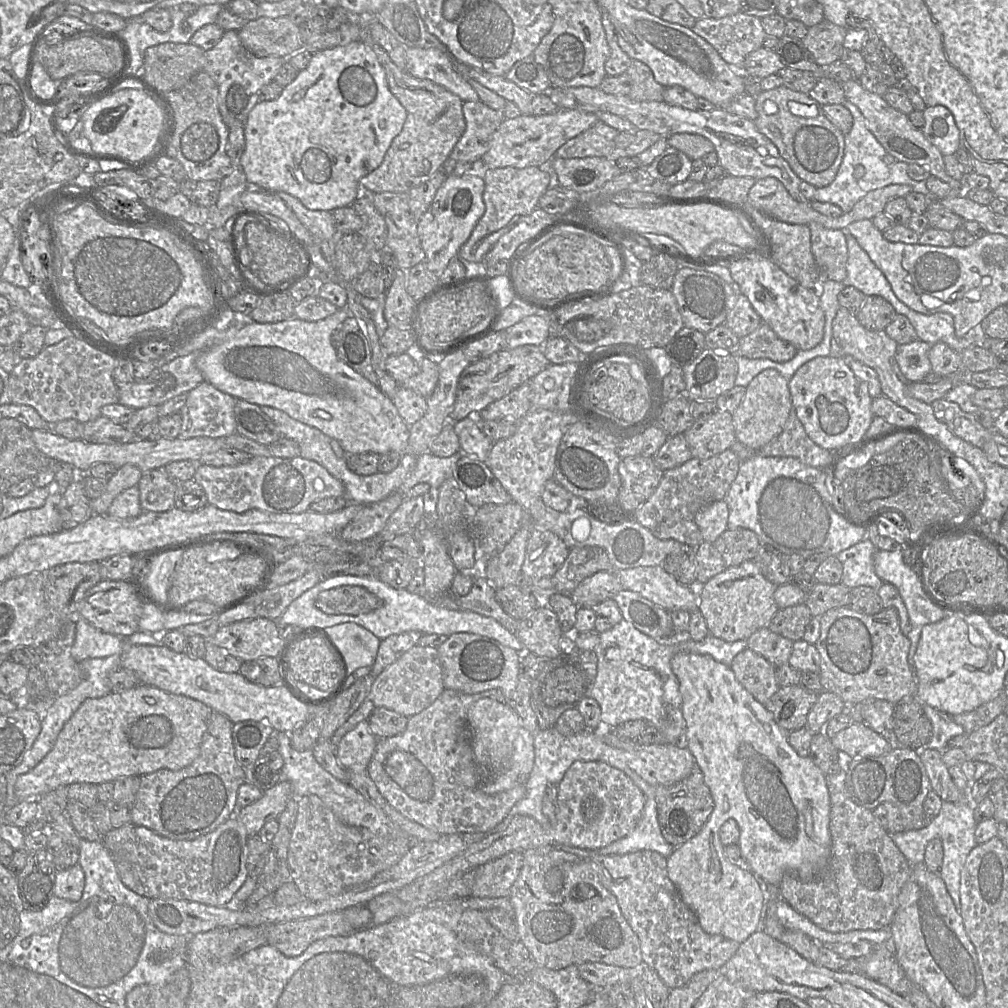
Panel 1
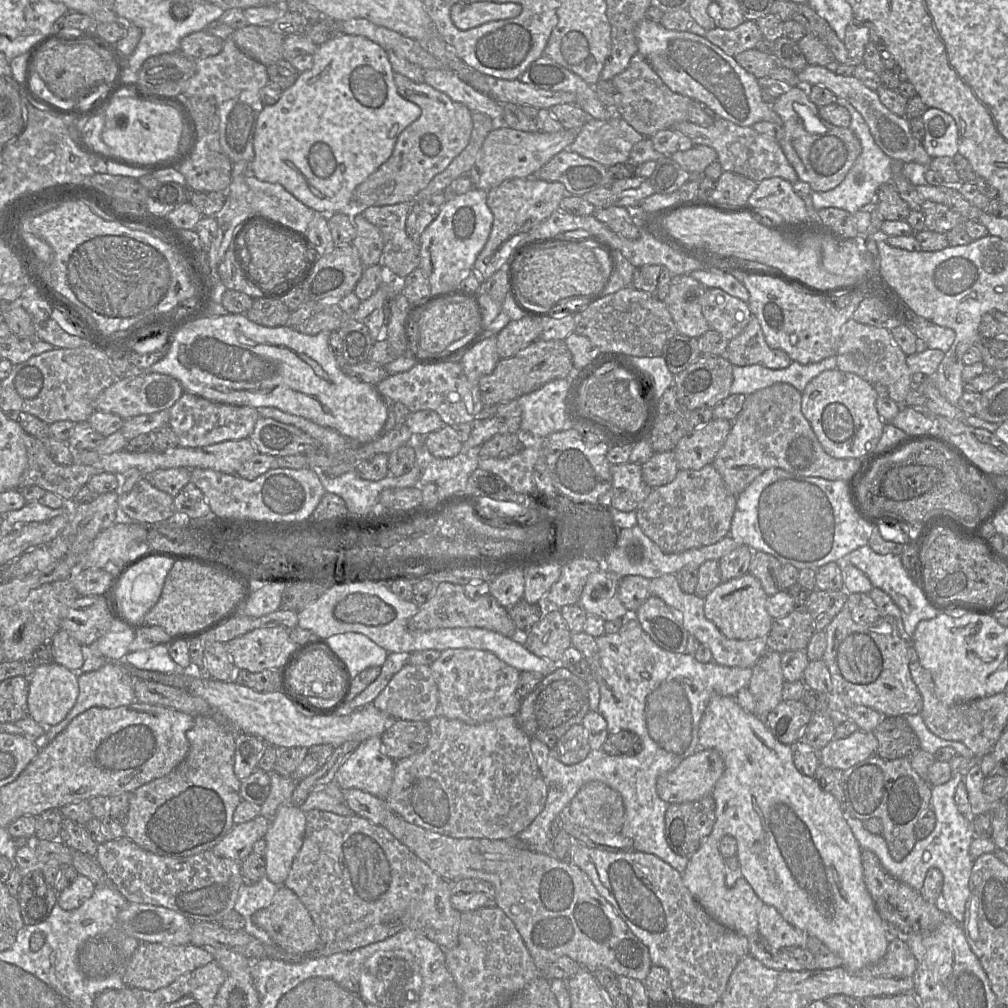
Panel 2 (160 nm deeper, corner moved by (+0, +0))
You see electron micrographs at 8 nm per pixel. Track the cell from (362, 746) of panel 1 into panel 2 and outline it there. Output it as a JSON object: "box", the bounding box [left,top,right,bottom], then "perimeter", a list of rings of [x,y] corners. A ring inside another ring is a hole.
{"box":[335,737,395,800],"perimeter":[[[380,737],[359,743],[341,765],[335,781],[342,790],[360,789],[385,800],[394,776],[395,761],[384,750]]]}

